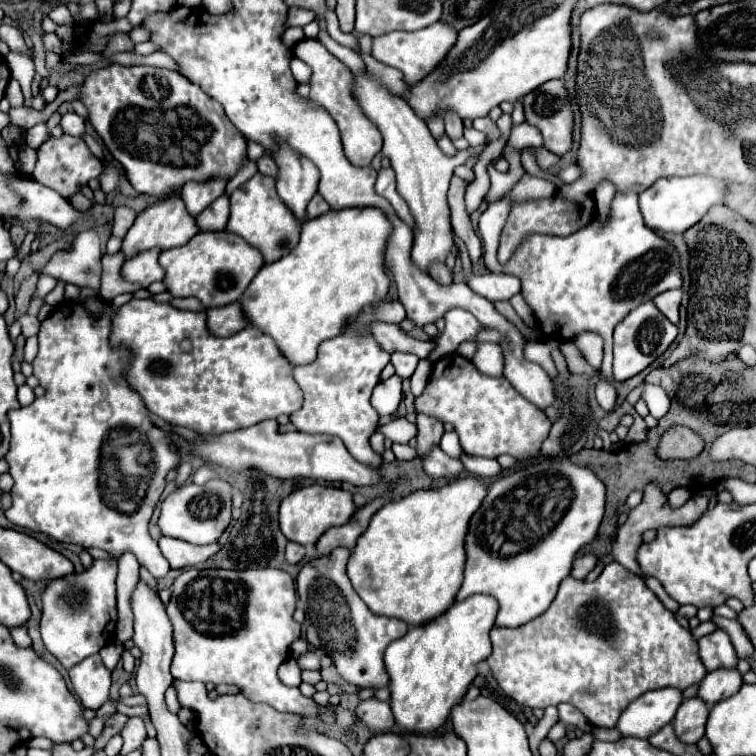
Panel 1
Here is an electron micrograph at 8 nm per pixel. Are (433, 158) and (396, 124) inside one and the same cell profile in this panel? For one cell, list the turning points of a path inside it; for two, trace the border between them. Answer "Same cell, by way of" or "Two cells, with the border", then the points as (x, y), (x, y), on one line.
Same cell, by way of (412, 141)

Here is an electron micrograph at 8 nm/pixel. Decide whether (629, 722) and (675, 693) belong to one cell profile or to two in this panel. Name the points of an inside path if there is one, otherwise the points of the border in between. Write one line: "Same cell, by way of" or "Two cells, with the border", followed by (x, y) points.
Same cell, by way of (661, 704)

